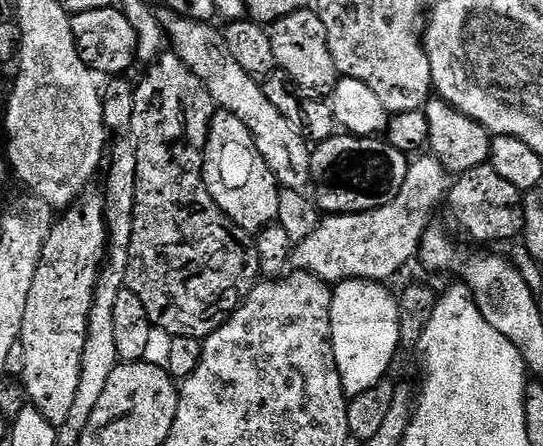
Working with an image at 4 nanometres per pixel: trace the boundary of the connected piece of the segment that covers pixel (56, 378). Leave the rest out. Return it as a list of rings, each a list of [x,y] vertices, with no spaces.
[[[86,194],[64,213],[49,231],[43,254],[35,270],[35,282],[27,294],[27,310],[23,310],[20,342],[26,359],[20,381],[25,385],[28,403],[47,418],[53,427],[61,429],[71,414],[75,390],[79,390],[79,370],[83,366],[83,344],[87,342],[87,326],[97,285],[97,275],[107,259],[107,233],[105,230],[105,201],[100,195]]]

